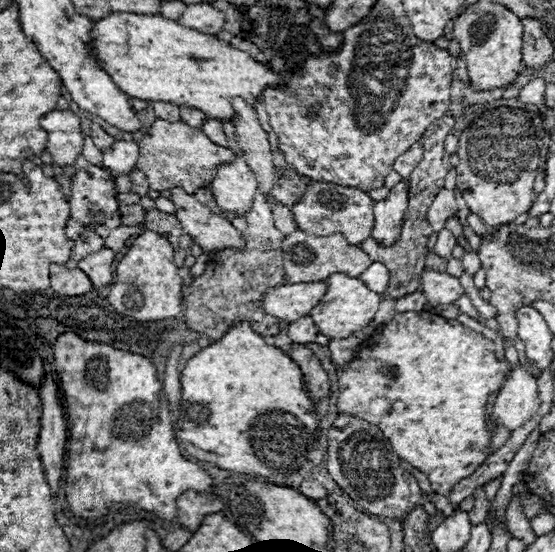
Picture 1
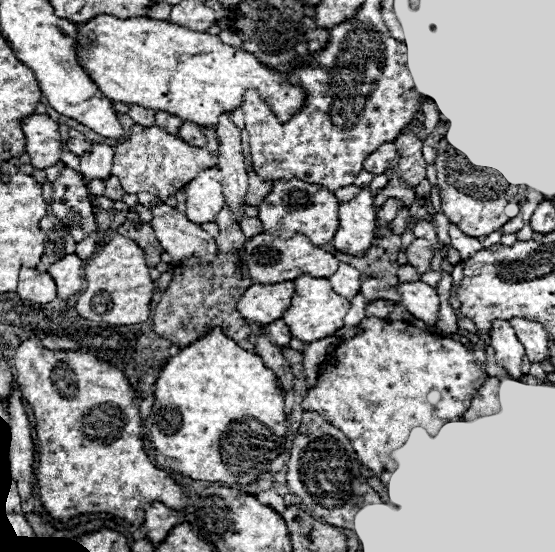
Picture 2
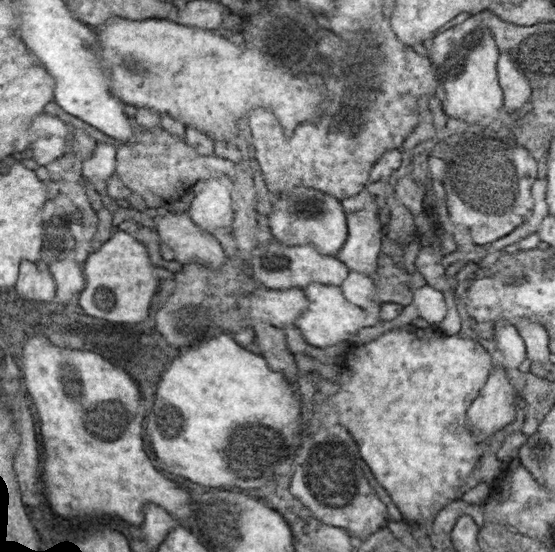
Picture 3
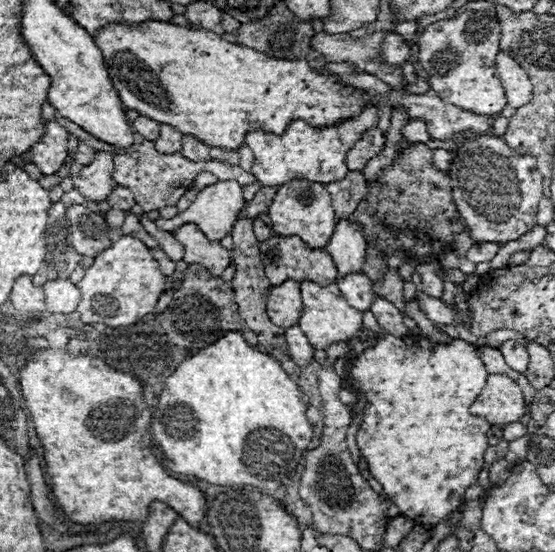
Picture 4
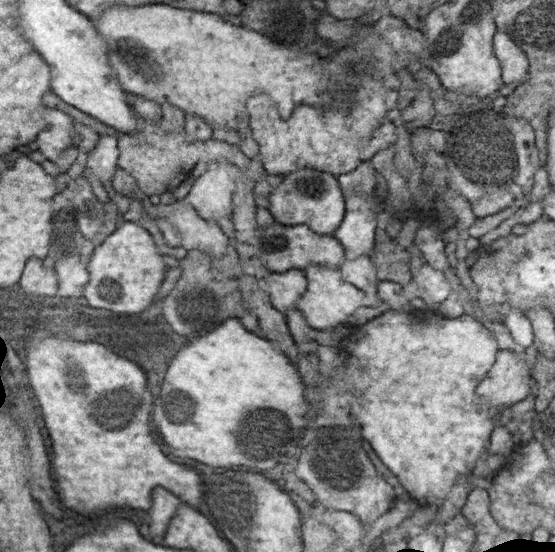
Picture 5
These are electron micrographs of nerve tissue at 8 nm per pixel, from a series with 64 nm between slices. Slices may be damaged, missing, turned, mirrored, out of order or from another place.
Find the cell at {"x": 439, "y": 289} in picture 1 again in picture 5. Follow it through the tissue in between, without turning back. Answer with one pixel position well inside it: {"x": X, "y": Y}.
{"x": 435, "y": 283}

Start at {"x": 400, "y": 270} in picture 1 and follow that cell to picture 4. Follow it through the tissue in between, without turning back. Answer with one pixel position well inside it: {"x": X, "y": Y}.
{"x": 392, "y": 288}

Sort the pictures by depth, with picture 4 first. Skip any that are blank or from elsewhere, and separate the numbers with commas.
4, 5, 3, 2, 1

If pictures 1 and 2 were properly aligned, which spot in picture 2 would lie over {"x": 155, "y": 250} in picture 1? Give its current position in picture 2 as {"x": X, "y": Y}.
{"x": 125, "y": 253}

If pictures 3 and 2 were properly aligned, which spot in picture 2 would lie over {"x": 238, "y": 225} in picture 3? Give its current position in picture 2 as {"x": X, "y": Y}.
{"x": 232, "y": 221}

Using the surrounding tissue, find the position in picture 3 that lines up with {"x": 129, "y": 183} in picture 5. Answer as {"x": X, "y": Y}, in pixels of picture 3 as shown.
{"x": 125, "y": 194}

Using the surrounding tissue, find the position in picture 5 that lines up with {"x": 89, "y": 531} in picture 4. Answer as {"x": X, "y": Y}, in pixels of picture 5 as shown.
{"x": 95, "y": 523}

